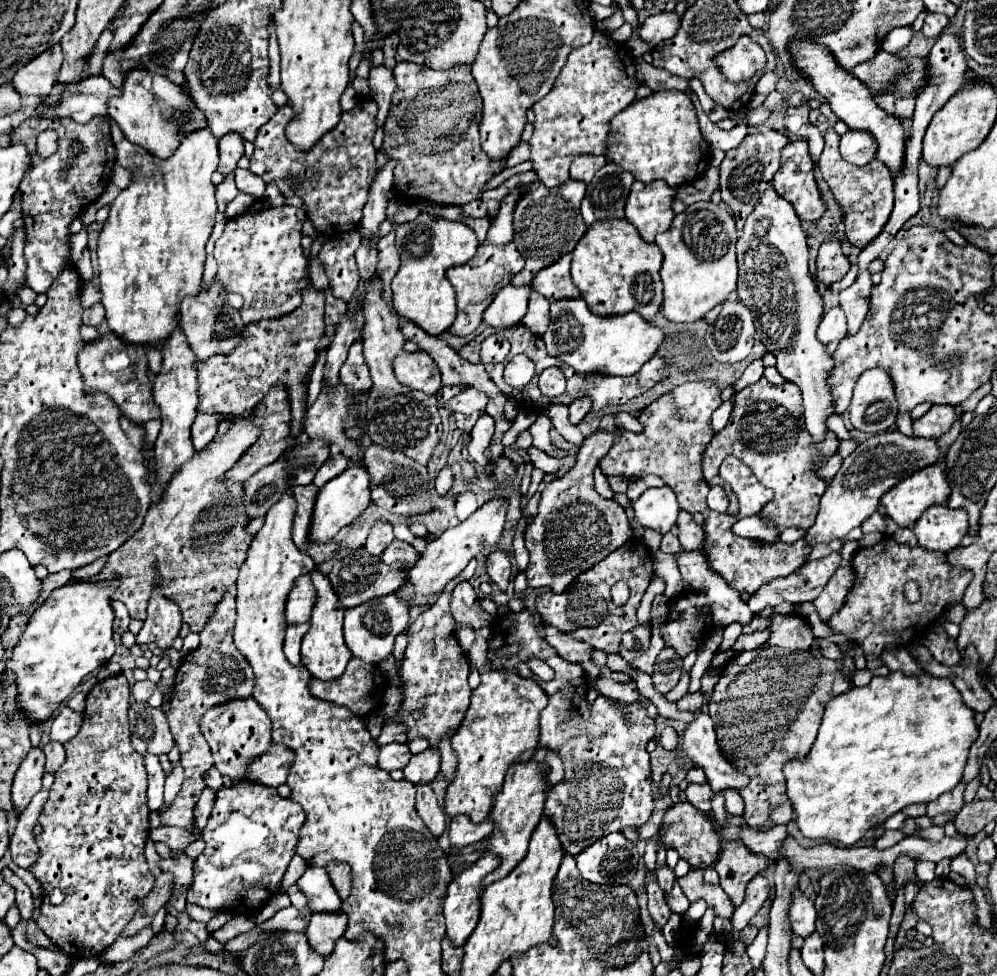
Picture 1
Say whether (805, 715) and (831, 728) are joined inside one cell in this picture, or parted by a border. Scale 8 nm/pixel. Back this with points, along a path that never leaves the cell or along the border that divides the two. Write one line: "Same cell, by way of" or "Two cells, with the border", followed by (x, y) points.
Two cells, with the border (803, 758), (806, 758), (814, 741), (816, 741), (822, 717), (829, 700), (832, 697), (836, 697), (836, 695), (847, 692)

